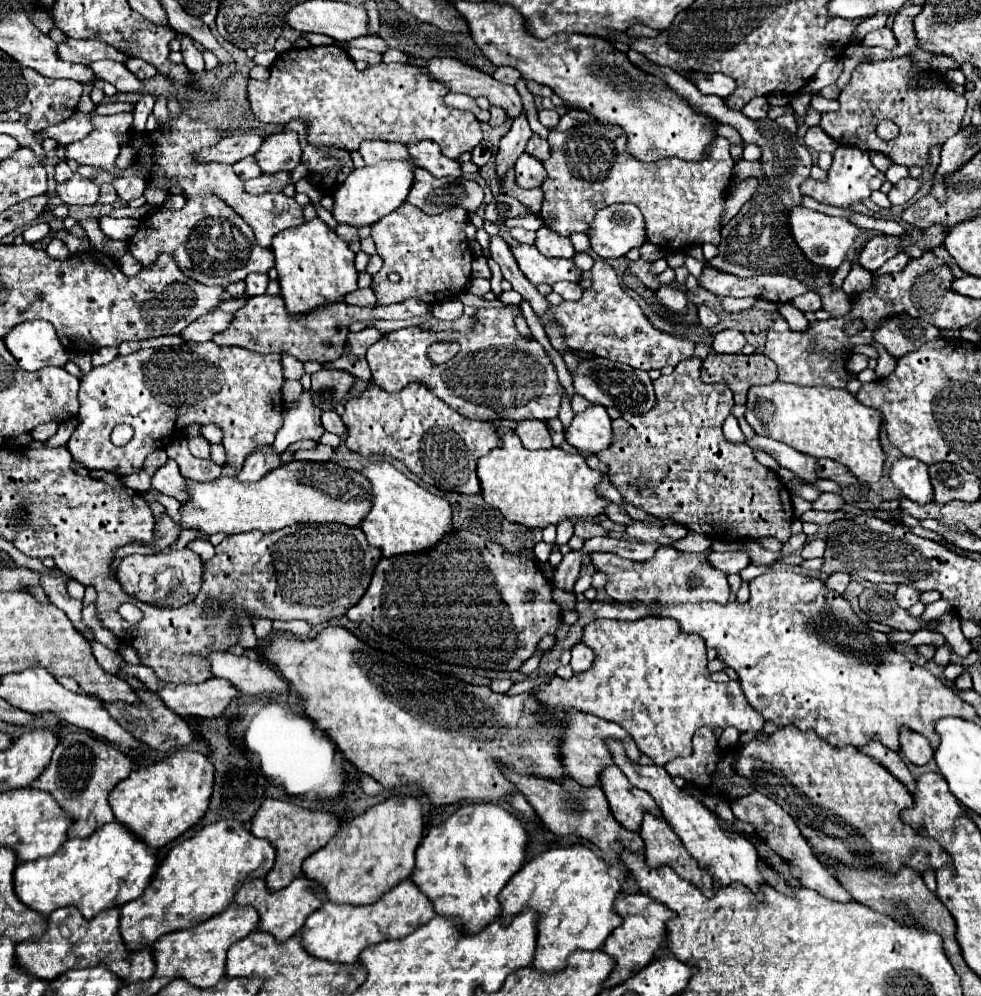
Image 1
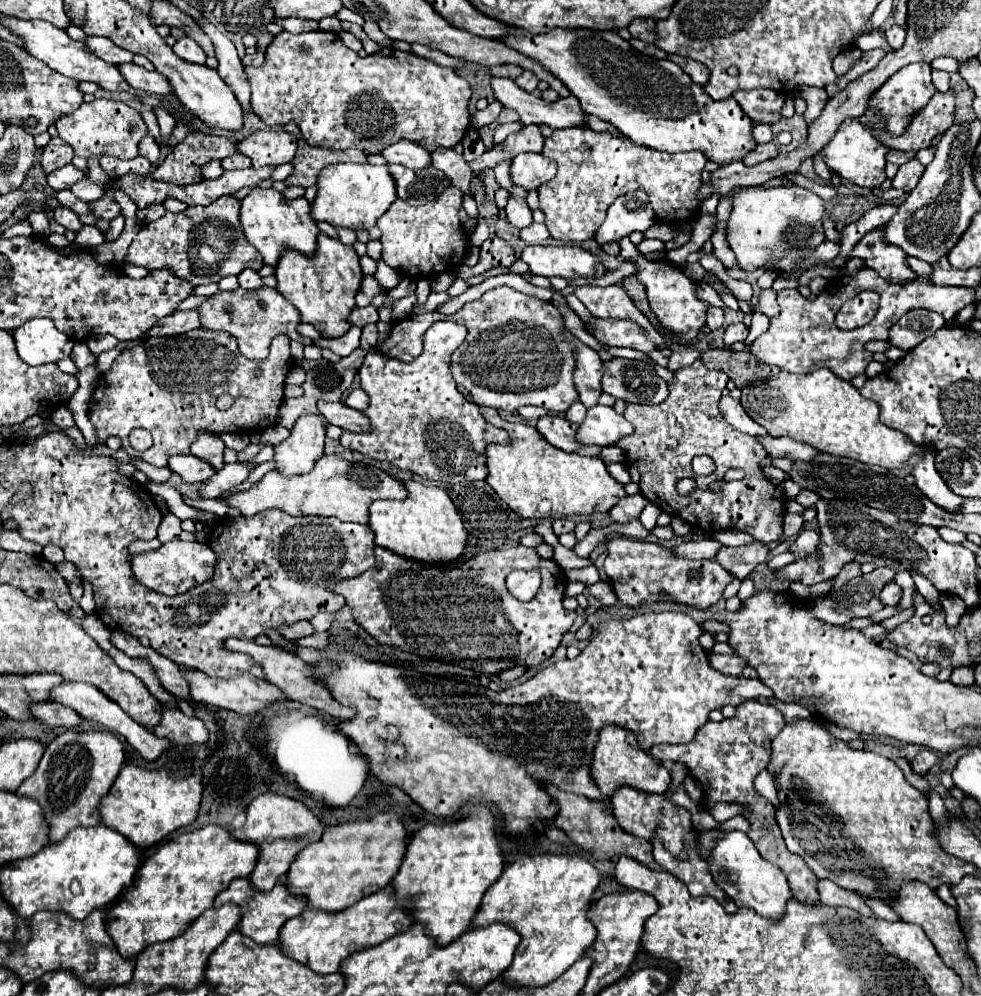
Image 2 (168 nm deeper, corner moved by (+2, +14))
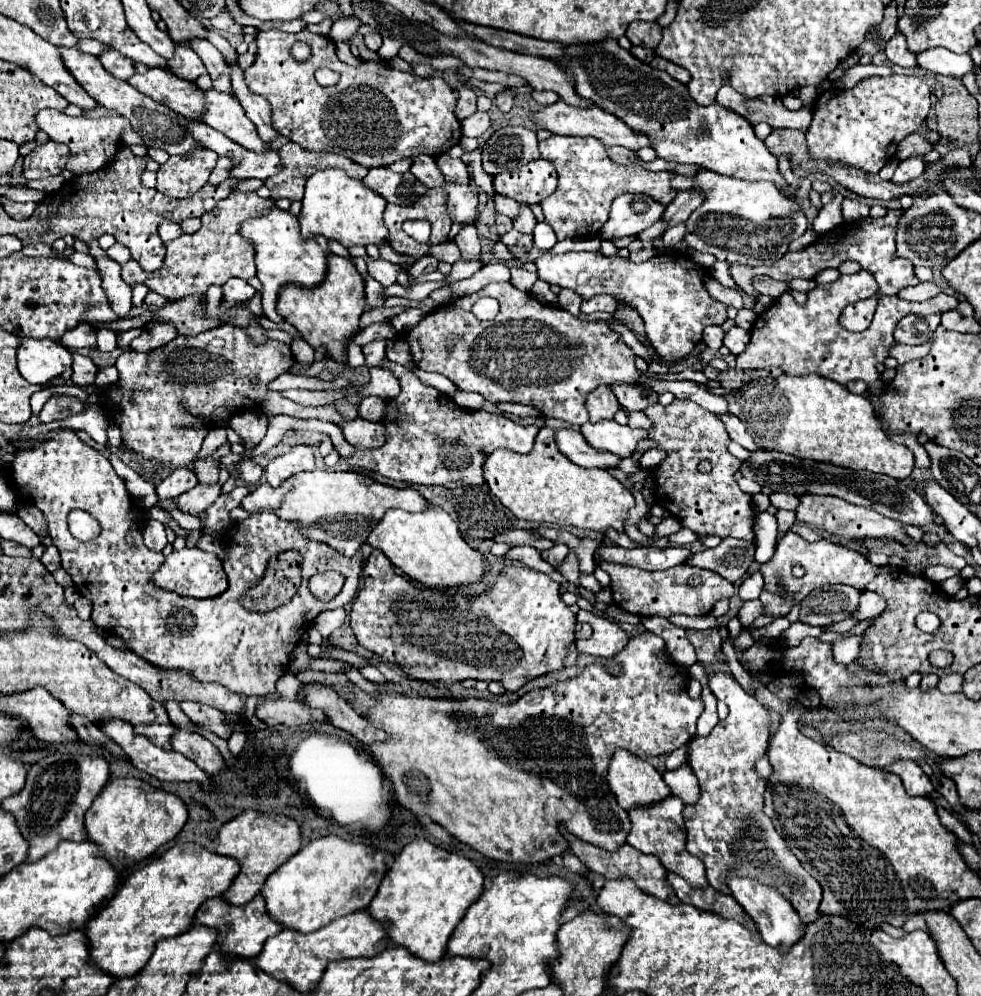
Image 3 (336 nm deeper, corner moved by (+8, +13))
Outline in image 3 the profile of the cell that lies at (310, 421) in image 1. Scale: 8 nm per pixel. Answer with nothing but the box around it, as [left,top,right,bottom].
[266,446,314,488]

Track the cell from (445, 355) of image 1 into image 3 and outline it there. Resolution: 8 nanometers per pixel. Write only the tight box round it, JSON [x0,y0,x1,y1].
[348,360,538,488]

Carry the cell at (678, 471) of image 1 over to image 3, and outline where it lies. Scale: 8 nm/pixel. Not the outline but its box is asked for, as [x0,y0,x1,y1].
[646,400,756,540]

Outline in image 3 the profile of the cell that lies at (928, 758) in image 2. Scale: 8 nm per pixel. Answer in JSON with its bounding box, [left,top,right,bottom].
[884,760,934,796]

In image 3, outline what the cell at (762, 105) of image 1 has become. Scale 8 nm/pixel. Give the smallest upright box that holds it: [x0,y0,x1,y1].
[716,86,812,132]

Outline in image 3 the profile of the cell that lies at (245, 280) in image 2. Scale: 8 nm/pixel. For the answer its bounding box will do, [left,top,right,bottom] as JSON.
[222,278,256,306]

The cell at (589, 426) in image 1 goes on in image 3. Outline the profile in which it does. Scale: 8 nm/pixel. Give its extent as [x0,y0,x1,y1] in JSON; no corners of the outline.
[580,420,648,458]

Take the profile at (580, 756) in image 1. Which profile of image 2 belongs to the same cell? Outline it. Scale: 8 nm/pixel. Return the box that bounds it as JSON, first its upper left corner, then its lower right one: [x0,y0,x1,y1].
[590,725,672,797]

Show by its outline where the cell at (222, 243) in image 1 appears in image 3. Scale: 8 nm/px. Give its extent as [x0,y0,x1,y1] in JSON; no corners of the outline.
[122,192,276,302]

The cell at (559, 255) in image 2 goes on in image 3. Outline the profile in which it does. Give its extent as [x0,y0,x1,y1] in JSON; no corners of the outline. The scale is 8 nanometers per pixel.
[536,252,728,364]

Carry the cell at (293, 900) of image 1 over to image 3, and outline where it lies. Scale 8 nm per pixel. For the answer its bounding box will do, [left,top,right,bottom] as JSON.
[194,896,282,958]

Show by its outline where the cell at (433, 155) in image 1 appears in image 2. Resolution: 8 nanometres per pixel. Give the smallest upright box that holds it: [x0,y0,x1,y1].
[432,149,472,193]

